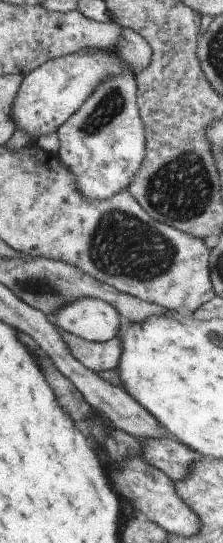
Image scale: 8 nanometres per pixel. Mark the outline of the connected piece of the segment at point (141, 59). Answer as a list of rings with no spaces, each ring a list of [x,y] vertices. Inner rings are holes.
[[[123,28],[121,40],[117,46],[119,54],[132,66],[135,74],[147,70],[153,62],[153,48],[151,44],[133,28]]]

